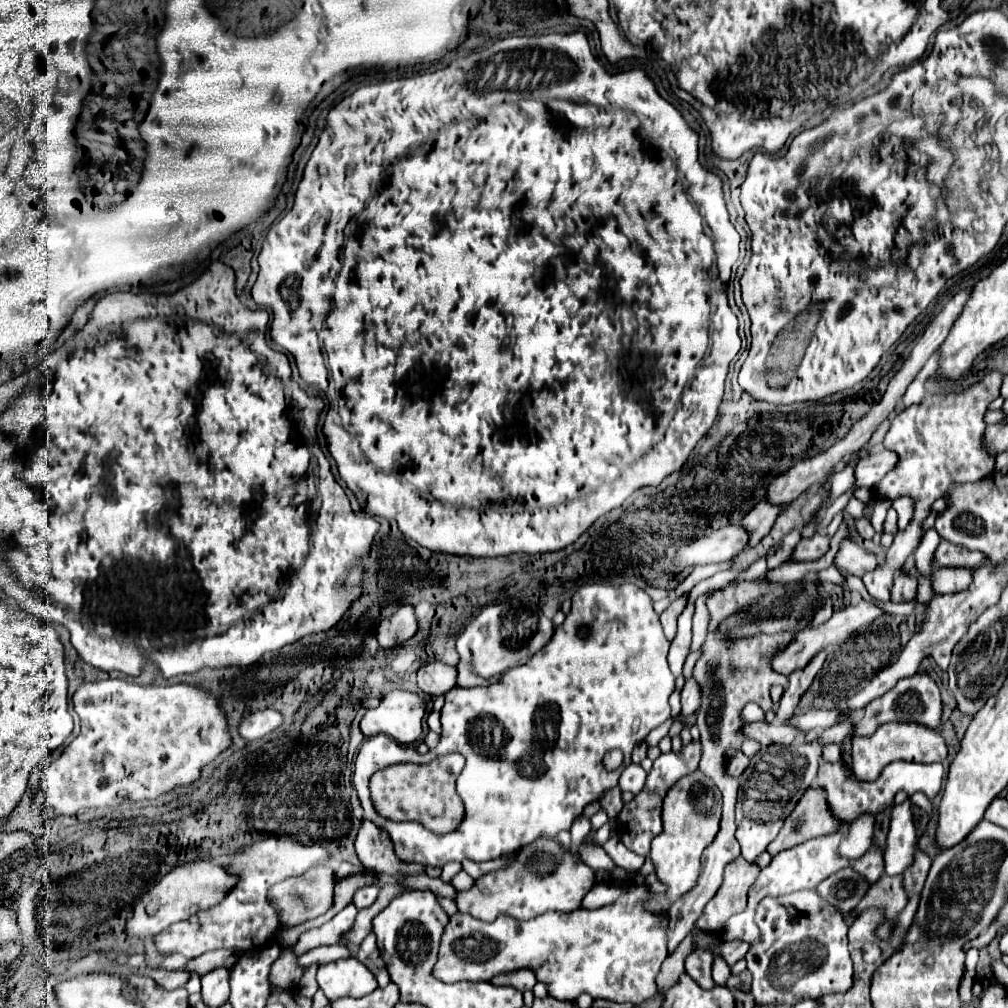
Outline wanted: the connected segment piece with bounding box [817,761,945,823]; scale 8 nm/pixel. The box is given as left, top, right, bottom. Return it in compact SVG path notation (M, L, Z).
M893 761L891 765L887 765L881 773L881 777L877 781L859 781L857 777L849 777L843 771L841 763L823 763L819 767L819 775L817 775L817 785L825 787L827 791L827 801L831 805L833 815L837 815L839 819L845 819L847 823L851 823L853 819L857 819L861 813L881 813L893 807L893 797L899 789L903 789L909 797L917 791L923 791L929 799L933 799L943 785L943 765L941 763L929 763L929 765L921 765L921 763L909 763L909 761Z

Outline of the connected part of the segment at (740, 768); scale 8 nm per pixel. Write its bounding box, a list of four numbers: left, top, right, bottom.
[727,751,749,777]

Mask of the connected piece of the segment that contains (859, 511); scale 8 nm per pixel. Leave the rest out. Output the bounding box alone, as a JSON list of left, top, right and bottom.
[843,497,866,519]

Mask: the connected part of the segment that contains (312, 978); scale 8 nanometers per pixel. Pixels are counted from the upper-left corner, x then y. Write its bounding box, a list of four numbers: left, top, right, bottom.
[298,964,319,997]

